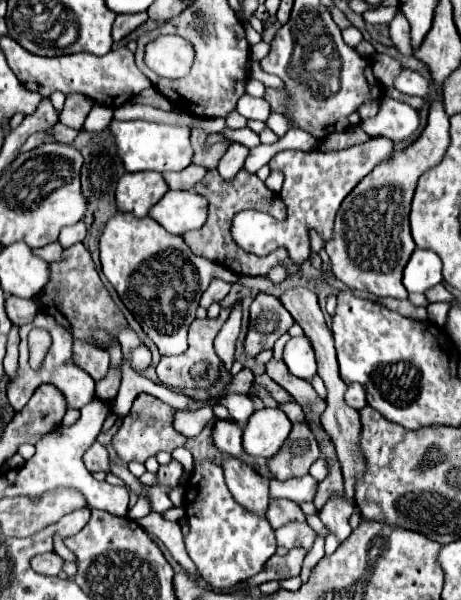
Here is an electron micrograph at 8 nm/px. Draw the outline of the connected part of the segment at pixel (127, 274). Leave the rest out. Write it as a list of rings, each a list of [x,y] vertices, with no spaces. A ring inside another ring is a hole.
[[[118,212],[106,222],[100,236],[100,262],[104,276],[162,356],[187,350],[188,326],[194,320],[202,292],[214,278],[230,284],[238,282],[238,274],[192,254],[180,236],[166,232],[158,222],[152,222],[152,218],[136,218],[124,212]]]

